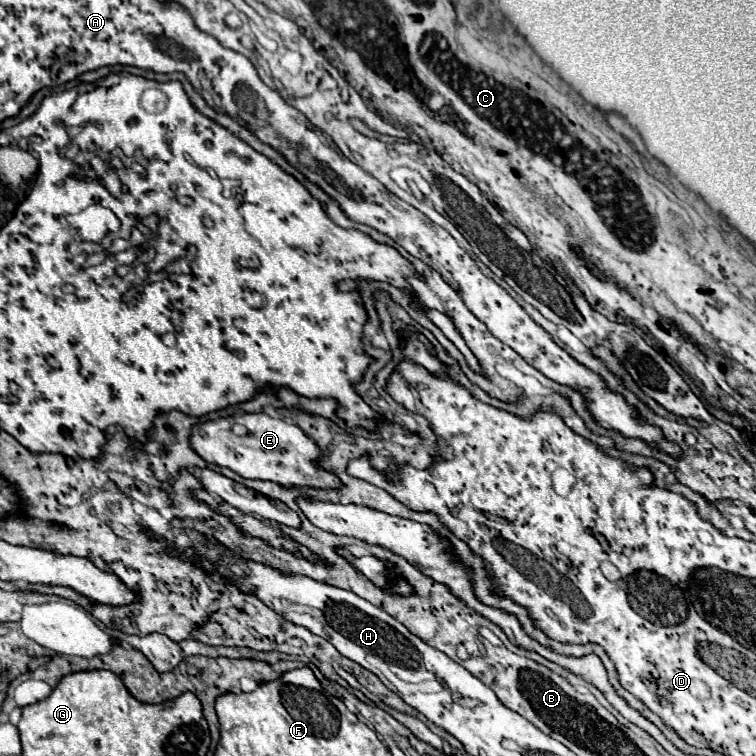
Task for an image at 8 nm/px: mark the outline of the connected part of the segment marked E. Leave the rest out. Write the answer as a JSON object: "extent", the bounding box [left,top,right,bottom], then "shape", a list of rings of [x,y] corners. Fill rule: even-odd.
{"extent":[190,413,340,487],"shape":[[[244,413],[238,417],[220,417],[214,421],[196,423],[190,431],[190,447],[206,463],[228,467],[244,479],[266,479],[286,487],[340,487],[340,479],[316,463],[320,459],[320,449],[316,443],[308,439],[298,425],[266,413]]]}

